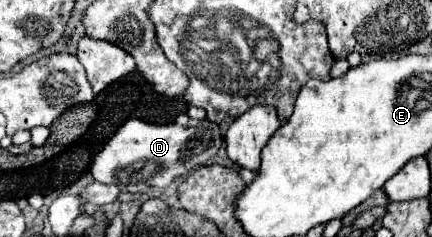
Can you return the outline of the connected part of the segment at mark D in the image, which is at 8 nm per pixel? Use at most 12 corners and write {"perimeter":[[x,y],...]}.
{"perimeter":[[127,120],[95,156],[97,182],[167,188],[221,148],[219,124]]}

